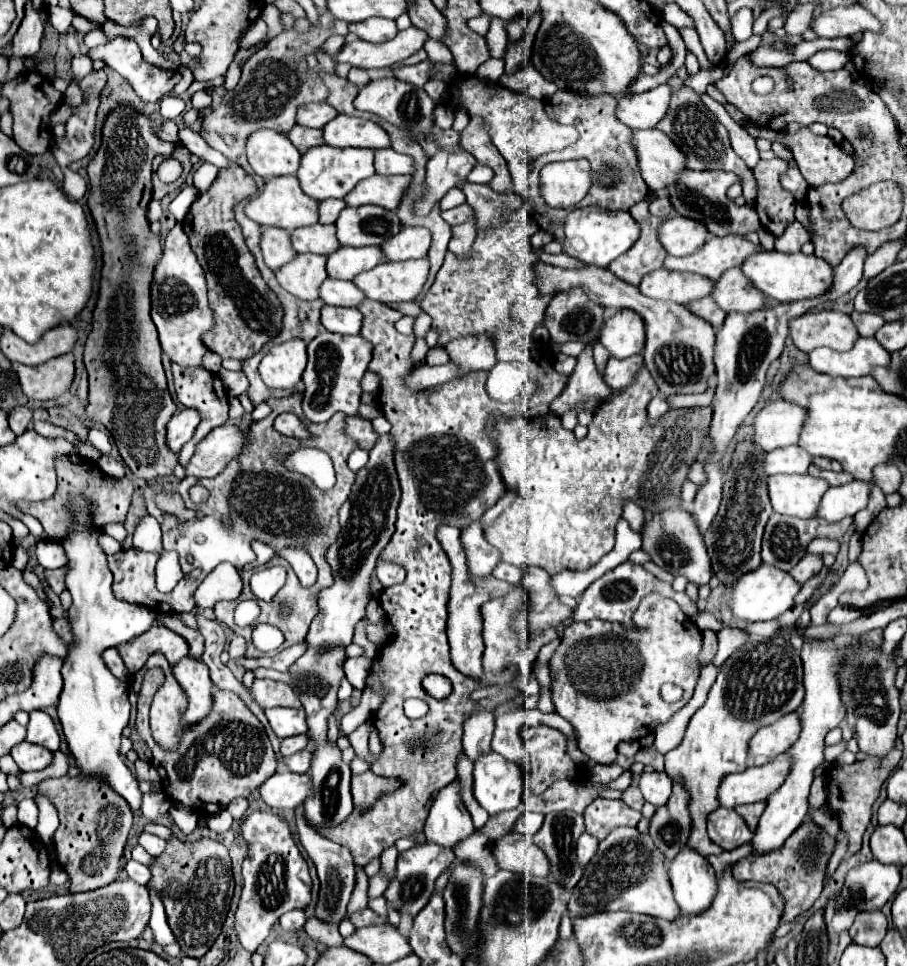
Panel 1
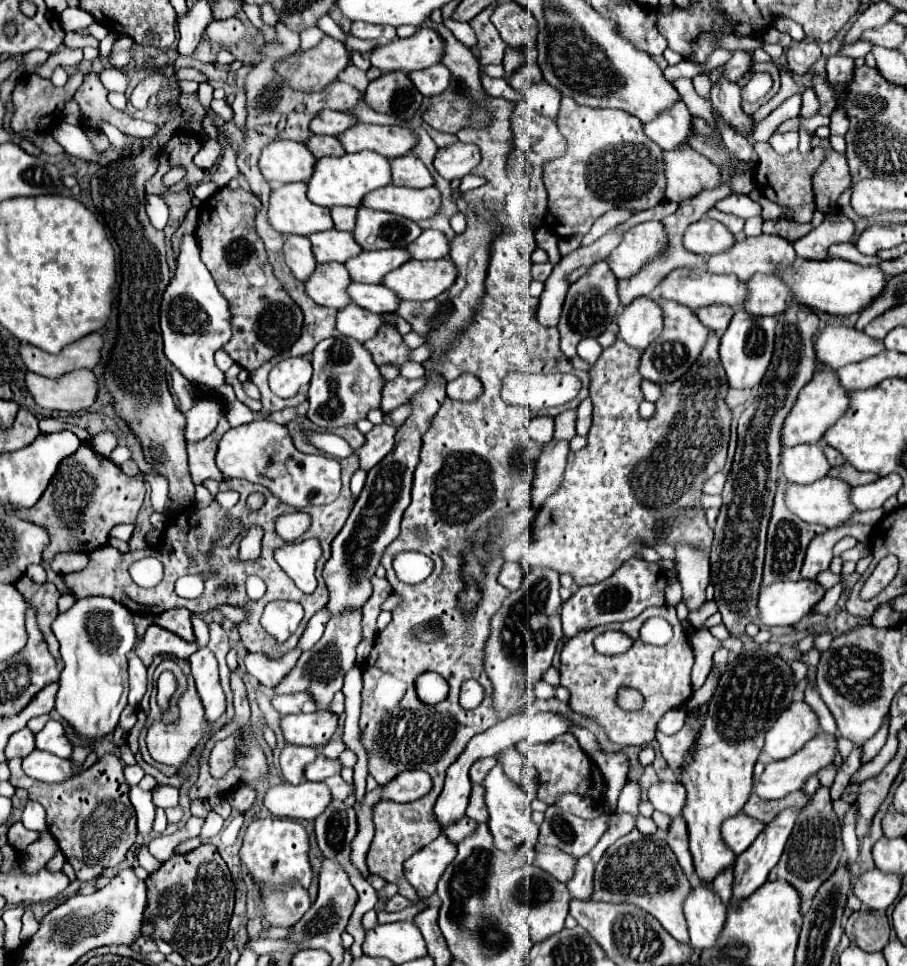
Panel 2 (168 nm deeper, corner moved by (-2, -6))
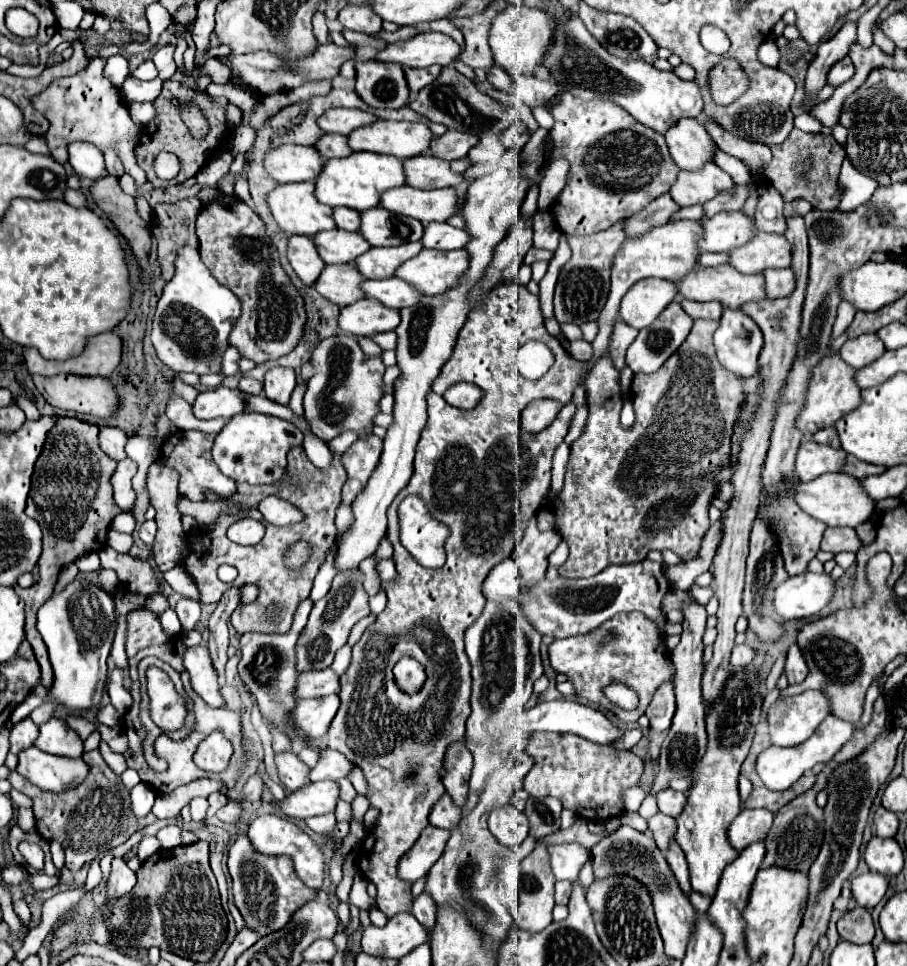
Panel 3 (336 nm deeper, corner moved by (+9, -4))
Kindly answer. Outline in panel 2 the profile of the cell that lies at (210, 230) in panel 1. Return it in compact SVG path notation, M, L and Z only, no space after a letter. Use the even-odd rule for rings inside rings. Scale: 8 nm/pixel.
M225 186L199 206L199 224L195 230L201 260L231 308L233 336L223 350L249 372L263 366L271 356L289 350L301 336L303 326L299 306L275 280L263 242L255 232L253 222L259 208L261 202L253 192Z

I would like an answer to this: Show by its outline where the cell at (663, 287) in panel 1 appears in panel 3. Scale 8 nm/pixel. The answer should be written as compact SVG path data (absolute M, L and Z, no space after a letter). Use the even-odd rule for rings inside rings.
M724 264L716 268L696 268L692 274L688 274L684 280L678 282L678 298L690 298L698 302L718 300L720 304L728 308L738 308L746 302L760 302L764 298L764 274L740 274L734 266Z

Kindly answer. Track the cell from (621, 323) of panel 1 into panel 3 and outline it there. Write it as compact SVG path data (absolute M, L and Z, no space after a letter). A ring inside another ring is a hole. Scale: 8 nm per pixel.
M644 278L630 286L620 304L620 320L642 330L678 296L676 284L658 278Z

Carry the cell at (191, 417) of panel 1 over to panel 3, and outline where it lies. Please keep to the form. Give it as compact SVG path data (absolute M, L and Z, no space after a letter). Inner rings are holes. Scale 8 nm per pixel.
M218 386L214 390L204 390L198 394L192 412L200 420L210 418L232 418L246 410L246 394L238 388Z

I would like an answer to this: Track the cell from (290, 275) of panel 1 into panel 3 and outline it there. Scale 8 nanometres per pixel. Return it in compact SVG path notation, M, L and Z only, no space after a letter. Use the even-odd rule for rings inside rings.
M328 264L316 282L316 290L344 308L364 298L364 290L360 290L360 282L364 280L352 264Z

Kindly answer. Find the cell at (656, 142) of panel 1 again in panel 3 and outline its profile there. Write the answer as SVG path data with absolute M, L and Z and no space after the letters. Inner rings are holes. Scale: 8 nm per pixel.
M706 164L698 172L680 170L678 180L672 184L670 194L680 206L704 204L720 192L732 192L736 188L730 174L726 174L716 164Z

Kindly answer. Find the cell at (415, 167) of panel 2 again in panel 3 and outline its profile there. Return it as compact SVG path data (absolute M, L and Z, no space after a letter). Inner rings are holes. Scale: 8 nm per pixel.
M416 156L404 160L406 184L414 188L444 188L460 186L466 182L464 174L458 174L450 168L450 162L444 162L436 156Z

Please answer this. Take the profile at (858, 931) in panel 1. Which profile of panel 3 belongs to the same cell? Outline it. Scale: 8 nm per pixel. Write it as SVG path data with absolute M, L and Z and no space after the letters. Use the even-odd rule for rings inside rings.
M854 906L852 910L844 912L838 920L838 934L842 940L854 944L866 944L874 938L874 922L866 908Z

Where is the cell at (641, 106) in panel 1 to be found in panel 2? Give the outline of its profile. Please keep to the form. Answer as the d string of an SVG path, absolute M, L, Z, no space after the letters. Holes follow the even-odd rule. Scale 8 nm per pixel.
M679 100L679 104L667 108L667 112L661 112L655 120L643 124L643 132L647 132L647 138L655 140L655 144L659 144L663 150L673 150L689 136L691 114Z

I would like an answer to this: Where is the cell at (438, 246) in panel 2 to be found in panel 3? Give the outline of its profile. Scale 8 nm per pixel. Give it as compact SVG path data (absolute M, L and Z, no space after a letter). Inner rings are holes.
M448 222L428 224L424 228L424 236L422 236L424 248L436 248L436 250L464 248L464 242L468 242L468 232L454 228Z

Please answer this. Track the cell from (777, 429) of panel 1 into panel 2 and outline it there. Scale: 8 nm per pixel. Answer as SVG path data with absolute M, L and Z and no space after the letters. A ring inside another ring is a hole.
M825 370L813 376L813 380L799 392L799 400L795 402L795 408L787 414L787 420L783 422L783 446L797 446L797 444L817 444L823 436L823 432L847 410L847 396L841 384L835 380L833 370Z

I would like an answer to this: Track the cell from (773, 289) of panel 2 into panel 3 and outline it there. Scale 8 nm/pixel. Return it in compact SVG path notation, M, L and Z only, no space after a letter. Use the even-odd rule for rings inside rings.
M792 268L764 270L764 276L766 276L766 294L770 300L788 296L796 288L796 276L792 274Z

